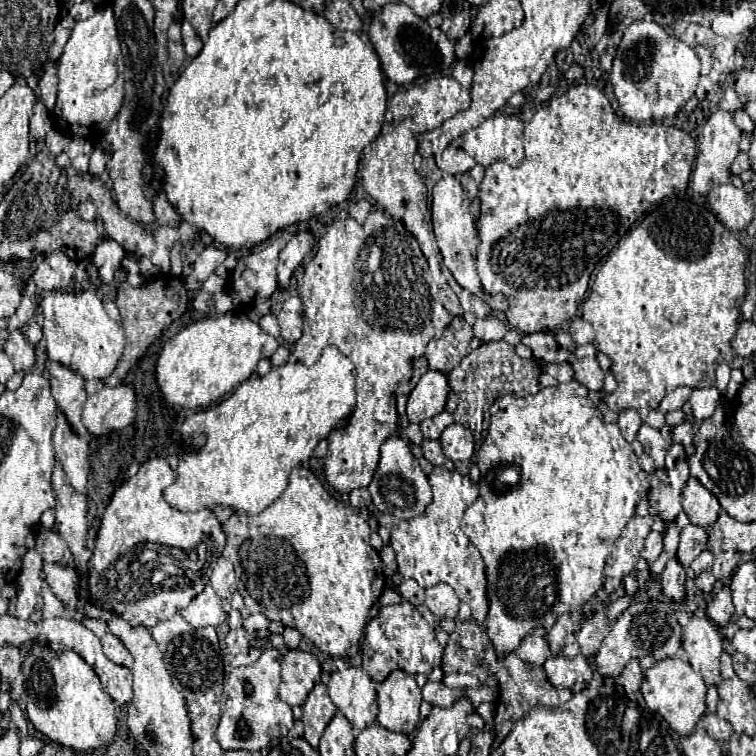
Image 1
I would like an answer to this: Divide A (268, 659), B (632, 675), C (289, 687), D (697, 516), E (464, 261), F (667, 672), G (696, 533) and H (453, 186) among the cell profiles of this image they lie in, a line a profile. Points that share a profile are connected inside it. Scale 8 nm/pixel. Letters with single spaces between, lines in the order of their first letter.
A
B
C
D
E H
F
G

